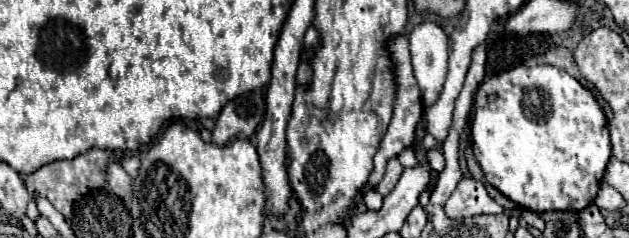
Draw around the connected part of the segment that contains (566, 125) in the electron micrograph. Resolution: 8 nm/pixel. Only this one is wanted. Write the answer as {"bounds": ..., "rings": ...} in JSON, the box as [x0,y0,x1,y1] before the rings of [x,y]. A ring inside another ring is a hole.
{"bounds":[472,66,610,214],"rings":[[[516,66],[482,82],[474,98],[472,148],[486,180],[506,198],[536,214],[550,210],[578,212],[590,206],[610,160],[608,126],[598,100],[574,76],[554,66]],[[490,94],[496,94],[494,102],[488,102]]]}

